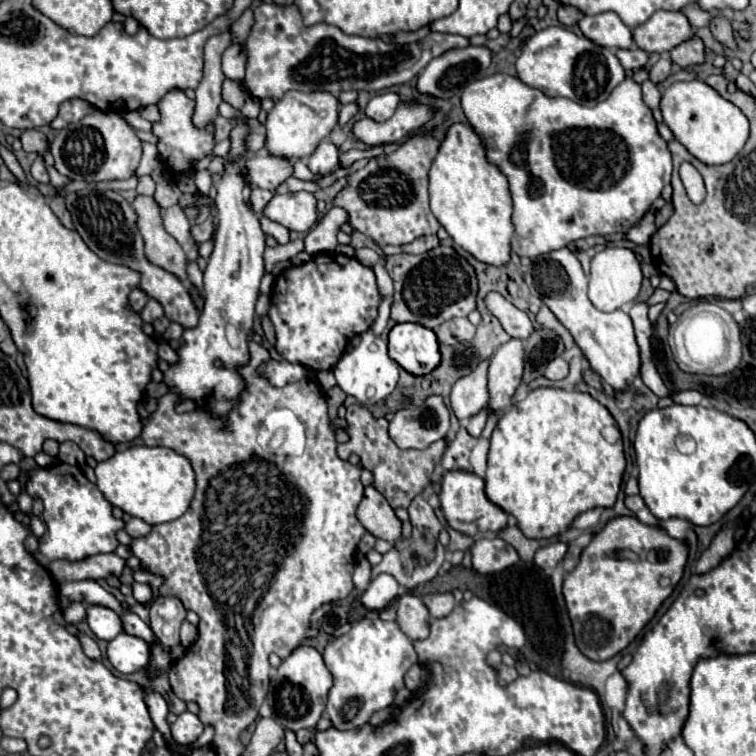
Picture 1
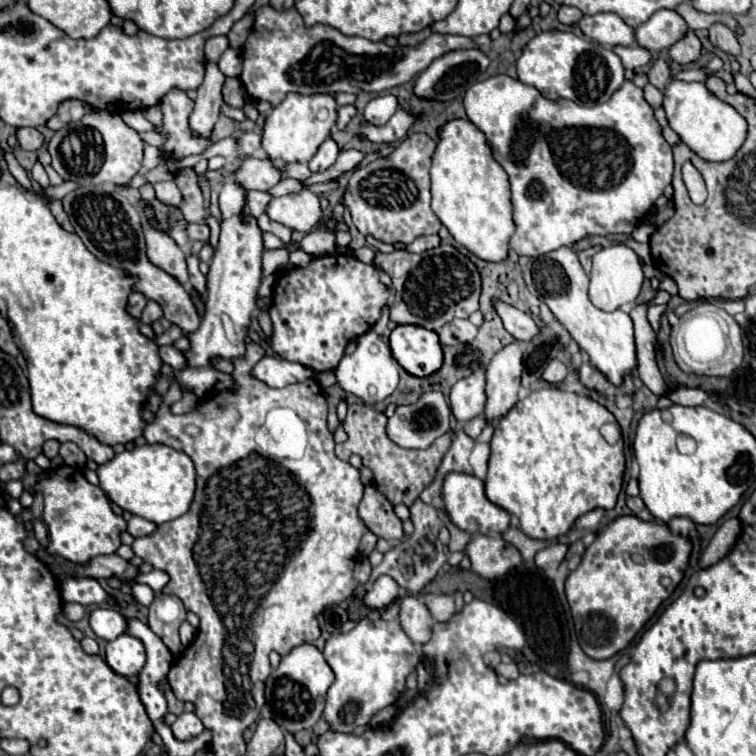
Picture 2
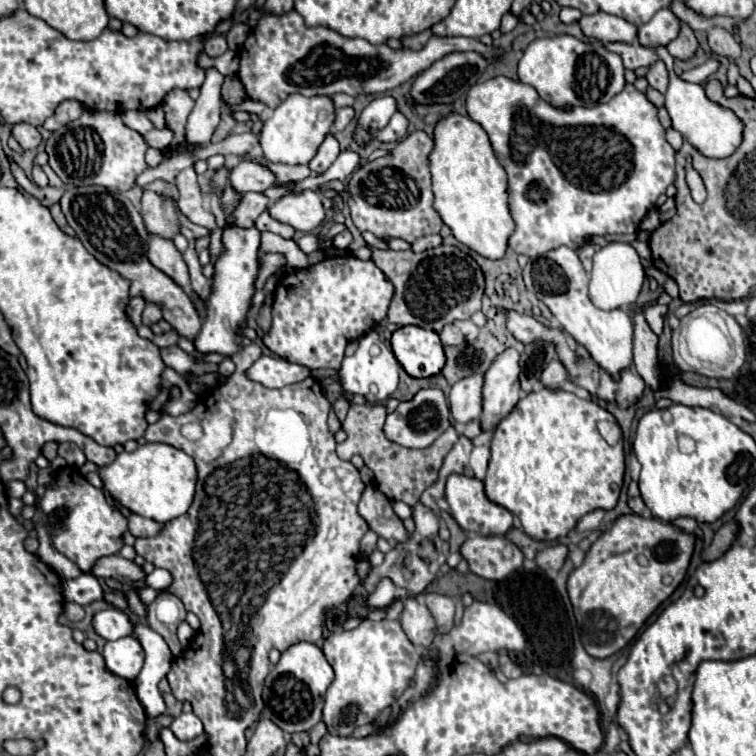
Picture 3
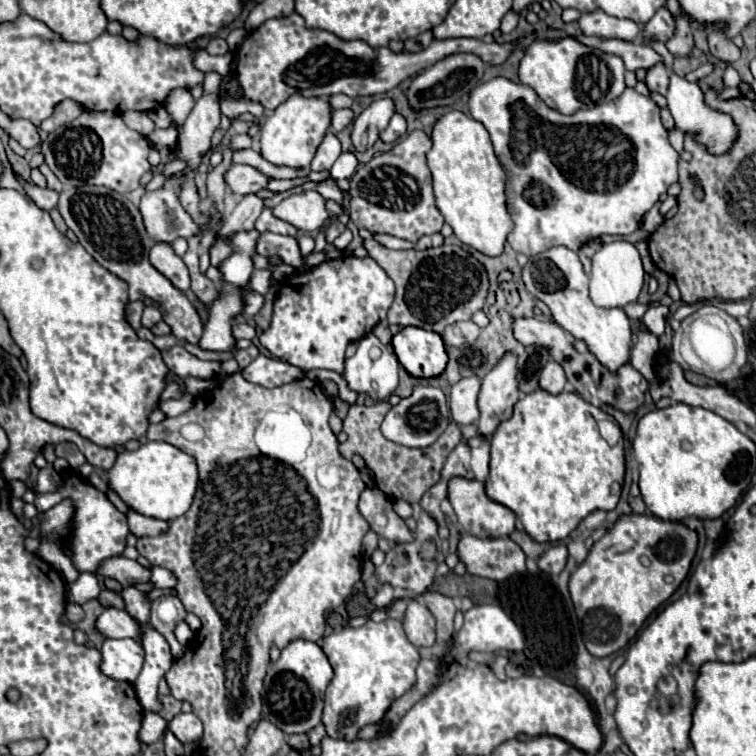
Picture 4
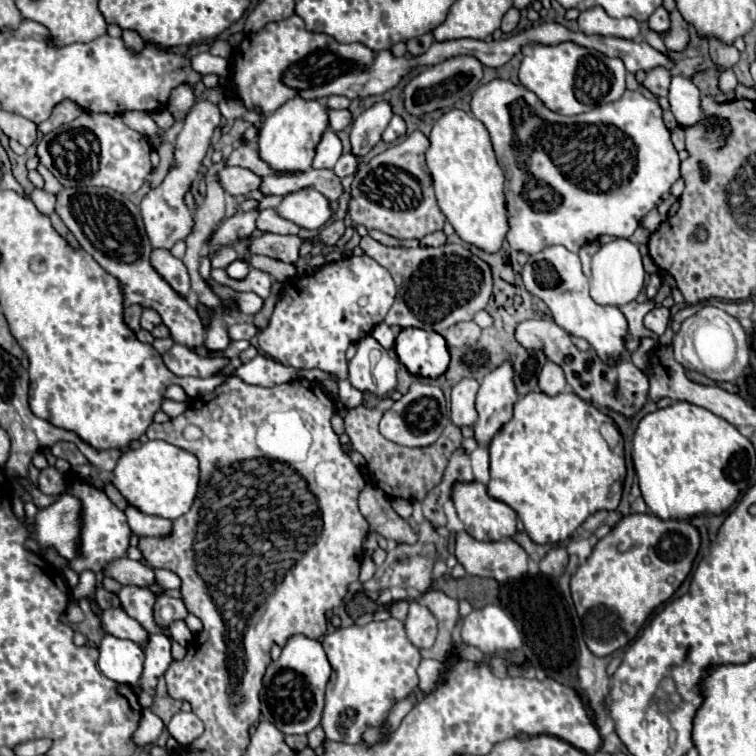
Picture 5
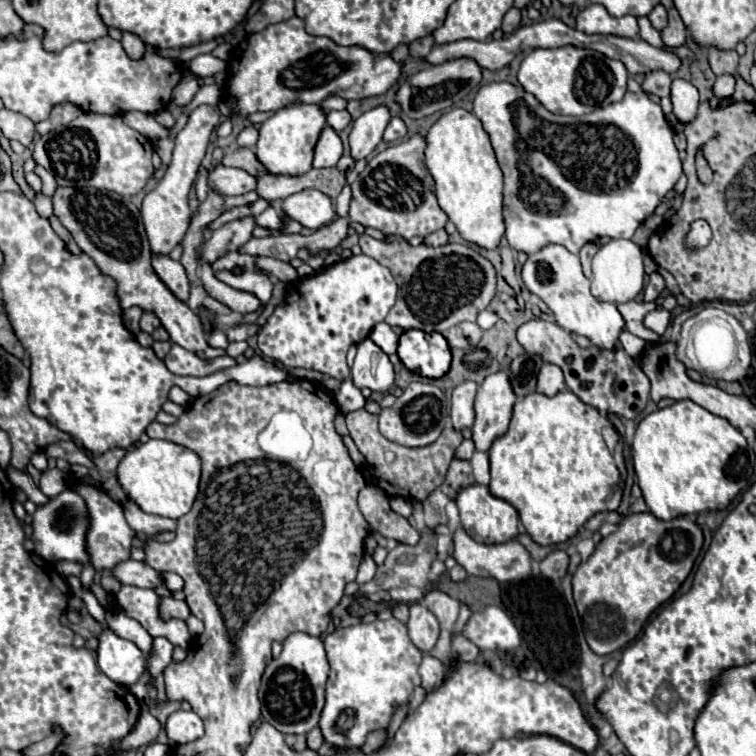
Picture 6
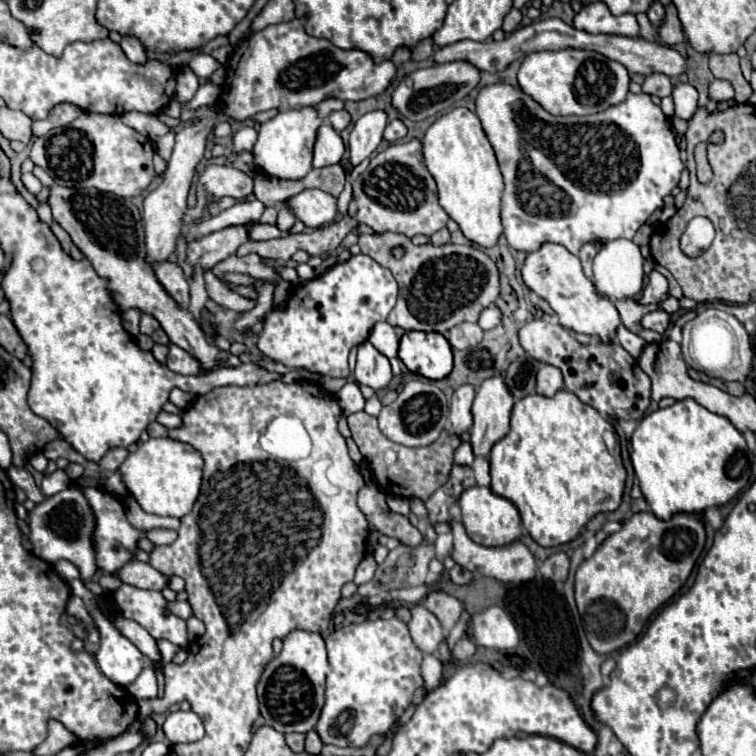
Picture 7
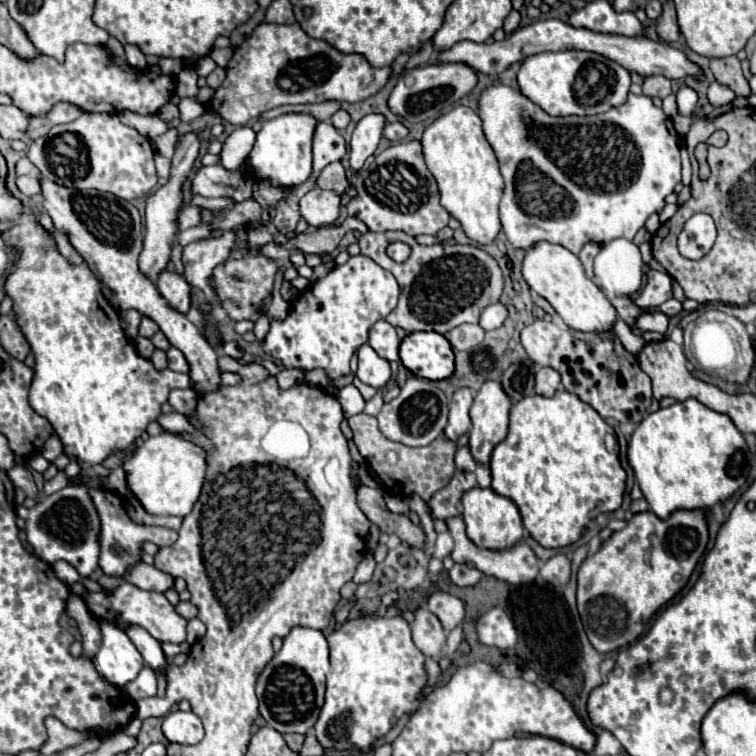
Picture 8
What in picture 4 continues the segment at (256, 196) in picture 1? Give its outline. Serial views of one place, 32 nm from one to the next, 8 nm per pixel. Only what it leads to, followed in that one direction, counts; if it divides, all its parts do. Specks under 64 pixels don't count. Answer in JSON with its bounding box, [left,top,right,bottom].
[216,194,264,240]

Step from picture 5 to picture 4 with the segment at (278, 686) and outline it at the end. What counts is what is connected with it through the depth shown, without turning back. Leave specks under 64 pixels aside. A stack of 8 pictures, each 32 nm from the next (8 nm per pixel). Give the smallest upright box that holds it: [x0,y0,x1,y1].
[262,638,332,734]

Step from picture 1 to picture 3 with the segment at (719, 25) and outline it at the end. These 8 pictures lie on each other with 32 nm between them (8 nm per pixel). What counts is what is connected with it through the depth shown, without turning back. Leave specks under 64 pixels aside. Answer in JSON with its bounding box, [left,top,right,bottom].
[708,28,740,60]

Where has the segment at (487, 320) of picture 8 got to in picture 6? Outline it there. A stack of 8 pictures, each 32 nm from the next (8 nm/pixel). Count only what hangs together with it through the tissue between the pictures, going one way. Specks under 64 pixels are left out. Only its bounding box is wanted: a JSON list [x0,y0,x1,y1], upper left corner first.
[476,308,496,330]

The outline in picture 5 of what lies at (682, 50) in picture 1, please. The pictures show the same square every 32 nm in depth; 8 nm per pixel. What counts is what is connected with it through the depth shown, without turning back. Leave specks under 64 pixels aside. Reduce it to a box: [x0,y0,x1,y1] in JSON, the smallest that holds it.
[664,10,690,52]

